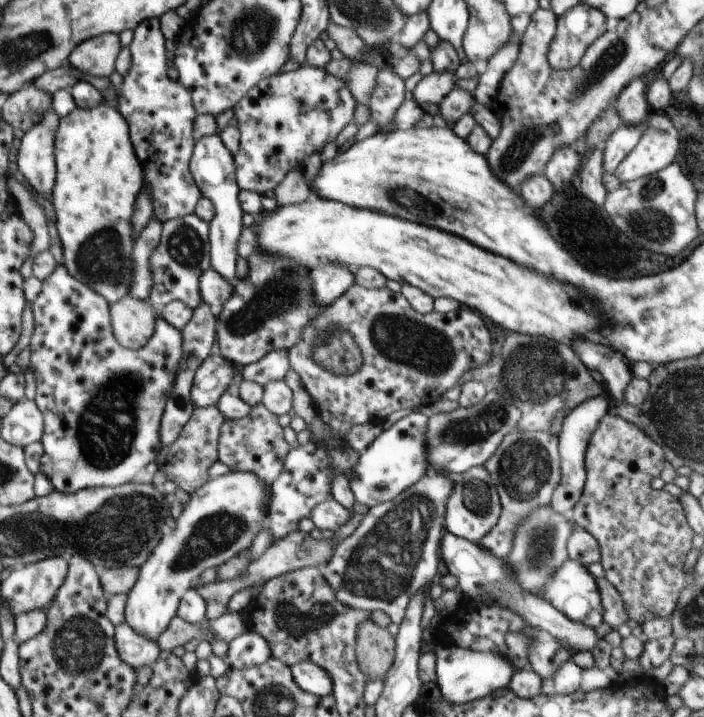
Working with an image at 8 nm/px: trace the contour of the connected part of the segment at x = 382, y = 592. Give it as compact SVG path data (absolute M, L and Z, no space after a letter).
M428 472L393 500L370 507L356 530L337 545L328 564L319 567L322 576L328 580L328 586L334 590L334 596L348 608L364 610L369 614L381 611L388 614L392 623L402 624L412 596L418 594L420 589L430 587L437 575L441 540L445 532L446 506L452 489L450 475Z

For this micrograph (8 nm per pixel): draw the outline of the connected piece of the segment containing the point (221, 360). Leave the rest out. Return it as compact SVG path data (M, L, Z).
M214 343L211 347L192 380L191 399L196 407L215 406L239 376L240 366L224 358L218 344Z

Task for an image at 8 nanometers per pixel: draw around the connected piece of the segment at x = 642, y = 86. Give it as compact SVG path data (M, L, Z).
M642 77L634 78L632 82L628 82L628 86L624 86L614 103L623 124L642 125L644 129L651 113L650 106L647 103L646 90L647 85Z

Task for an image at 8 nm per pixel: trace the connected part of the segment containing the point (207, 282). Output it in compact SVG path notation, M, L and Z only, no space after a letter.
M212 267L205 270L200 276L201 299L211 306L215 317L220 314L223 304L232 296L234 287L235 285L228 282L226 278L222 278Z

